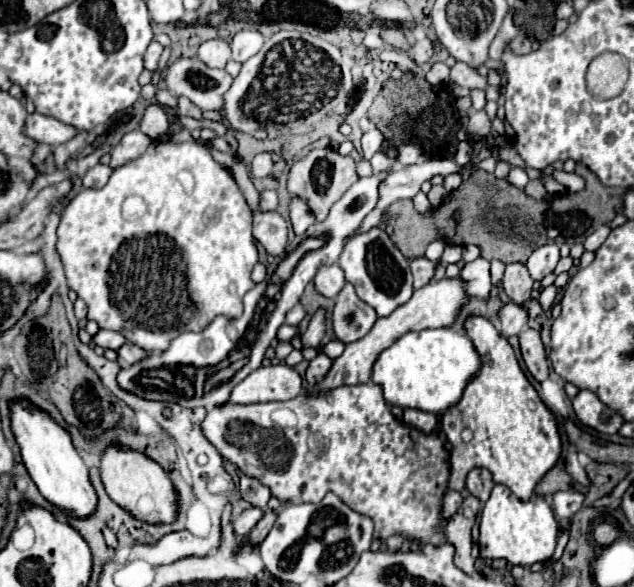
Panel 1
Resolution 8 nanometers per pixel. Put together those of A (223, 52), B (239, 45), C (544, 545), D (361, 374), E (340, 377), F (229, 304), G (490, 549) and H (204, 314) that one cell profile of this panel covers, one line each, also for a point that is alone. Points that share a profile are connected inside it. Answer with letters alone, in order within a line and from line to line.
A
B
C G
D E
F H

